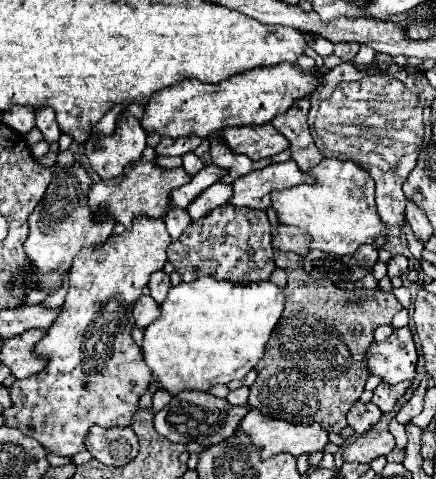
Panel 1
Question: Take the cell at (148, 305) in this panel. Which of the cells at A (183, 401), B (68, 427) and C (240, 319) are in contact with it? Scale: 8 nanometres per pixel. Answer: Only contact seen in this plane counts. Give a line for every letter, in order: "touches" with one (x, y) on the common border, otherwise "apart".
A: apart
B: touches (132, 309)
C: touches (155, 319)

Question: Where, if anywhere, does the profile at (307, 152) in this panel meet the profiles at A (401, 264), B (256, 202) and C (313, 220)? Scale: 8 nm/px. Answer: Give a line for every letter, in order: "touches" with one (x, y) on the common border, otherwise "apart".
A: apart
B: touches (297, 165)
C: touches (315, 165)

